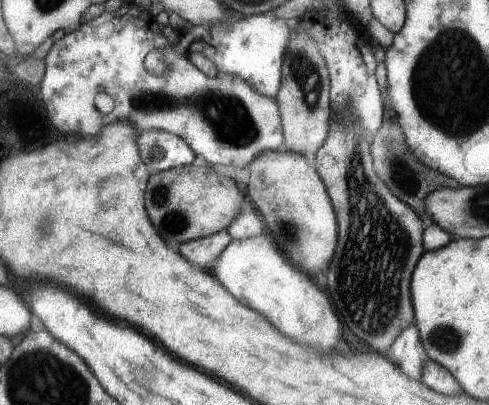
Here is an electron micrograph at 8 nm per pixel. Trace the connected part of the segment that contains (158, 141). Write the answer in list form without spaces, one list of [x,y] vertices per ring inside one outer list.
[[[147,130],[138,136],[138,152],[152,174],[192,165],[197,153],[180,136],[165,130]]]

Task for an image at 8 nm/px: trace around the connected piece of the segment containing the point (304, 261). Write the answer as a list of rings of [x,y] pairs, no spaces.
[[[268,151],[263,153],[250,164],[250,183],[247,189],[251,198],[251,208],[261,216],[277,248],[285,253],[285,258],[297,270],[308,276],[314,276],[316,272],[324,272],[330,268],[330,262],[338,246],[336,208],[320,174],[310,164],[310,159],[292,152]]]

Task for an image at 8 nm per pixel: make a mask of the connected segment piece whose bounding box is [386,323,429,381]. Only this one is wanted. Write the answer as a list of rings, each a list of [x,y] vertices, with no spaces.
[[[413,323],[394,340],[386,353],[390,361],[401,366],[401,372],[413,380],[421,381],[421,369],[429,358],[422,345],[418,328]]]

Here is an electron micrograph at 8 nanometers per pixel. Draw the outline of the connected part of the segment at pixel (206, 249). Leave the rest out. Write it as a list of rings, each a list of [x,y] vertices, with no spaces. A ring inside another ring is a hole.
[[[221,230],[216,234],[197,238],[184,242],[180,246],[180,252],[188,258],[194,260],[194,264],[202,268],[211,268],[213,262],[224,252],[224,248],[231,242],[230,234],[227,230]]]

